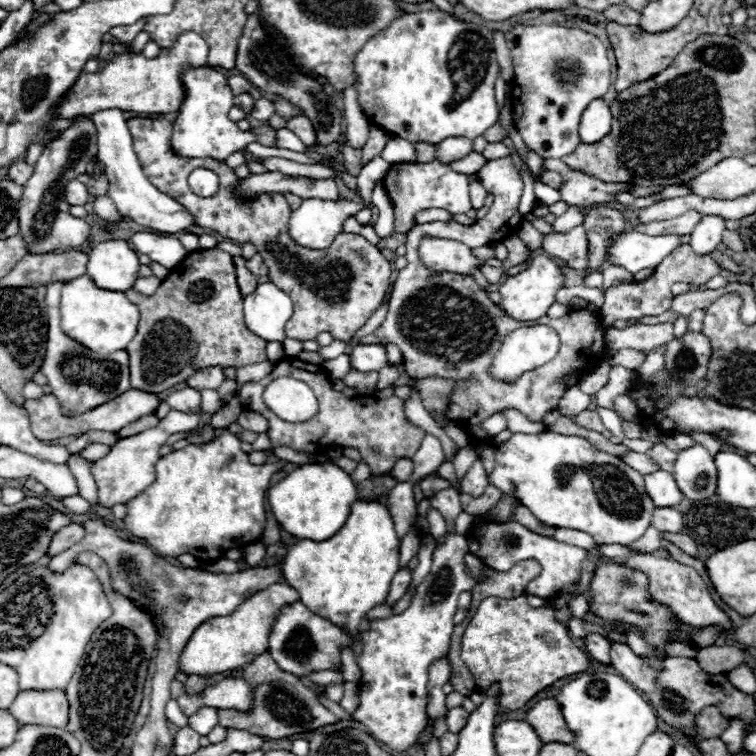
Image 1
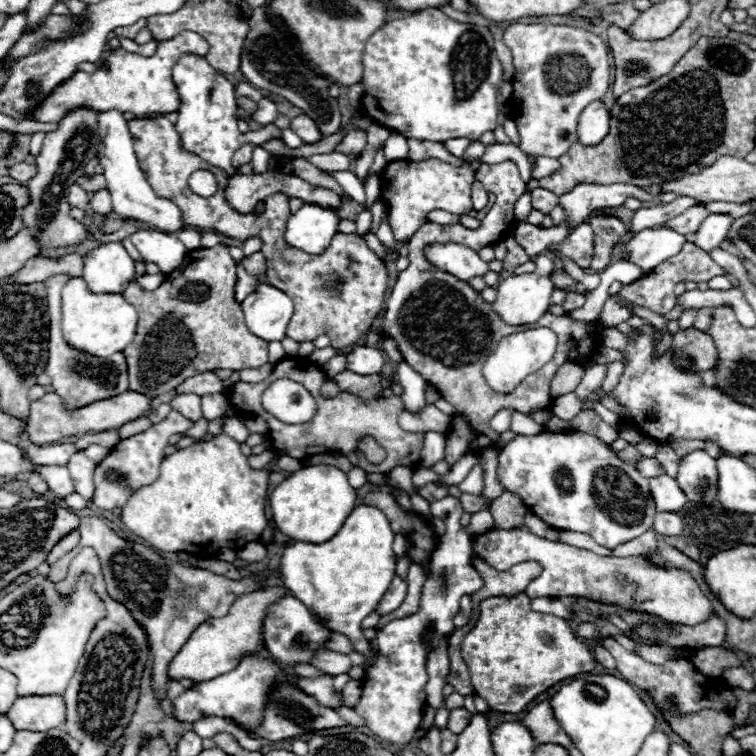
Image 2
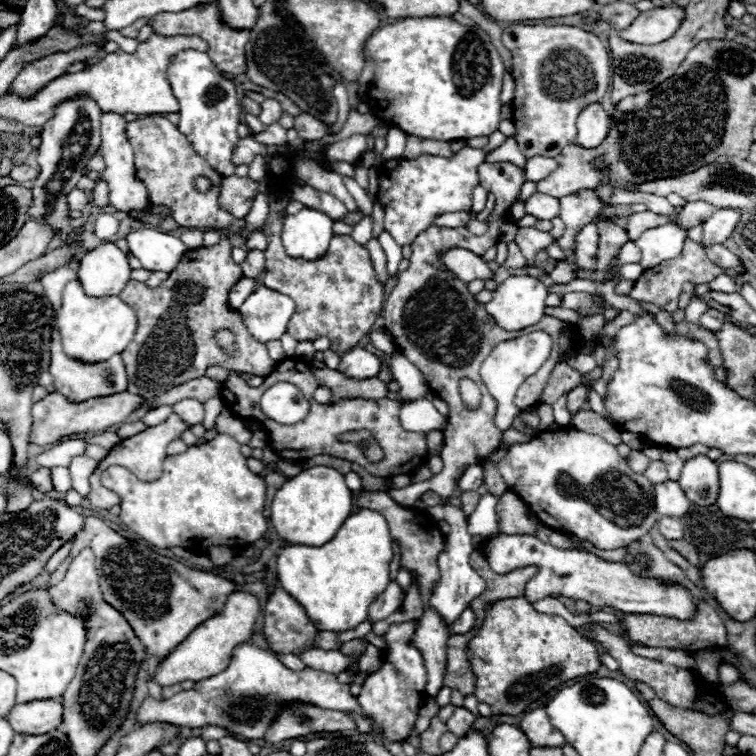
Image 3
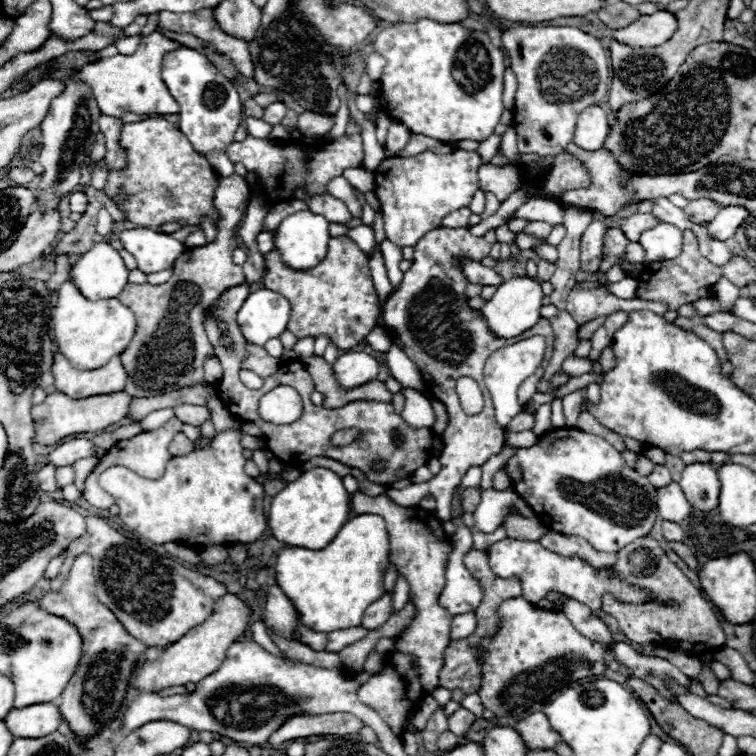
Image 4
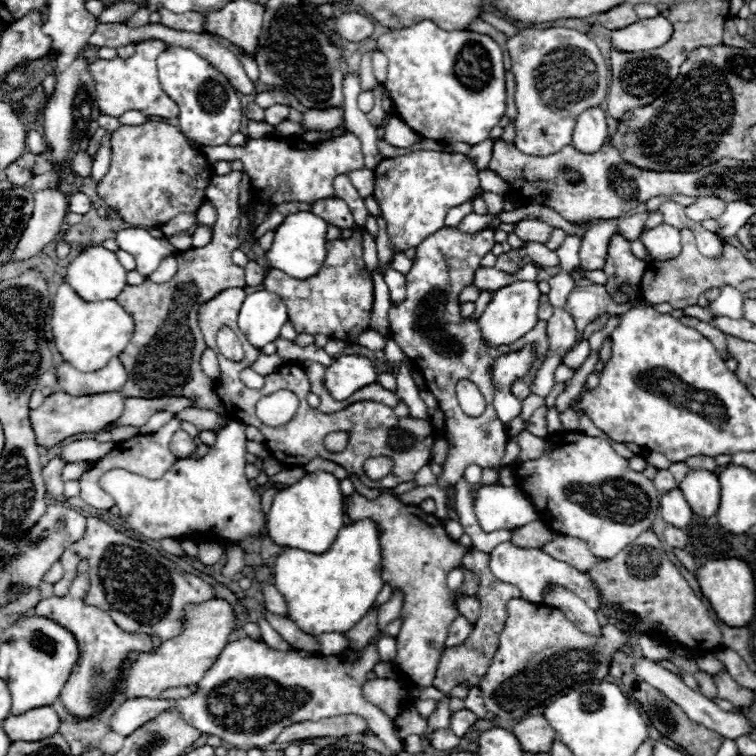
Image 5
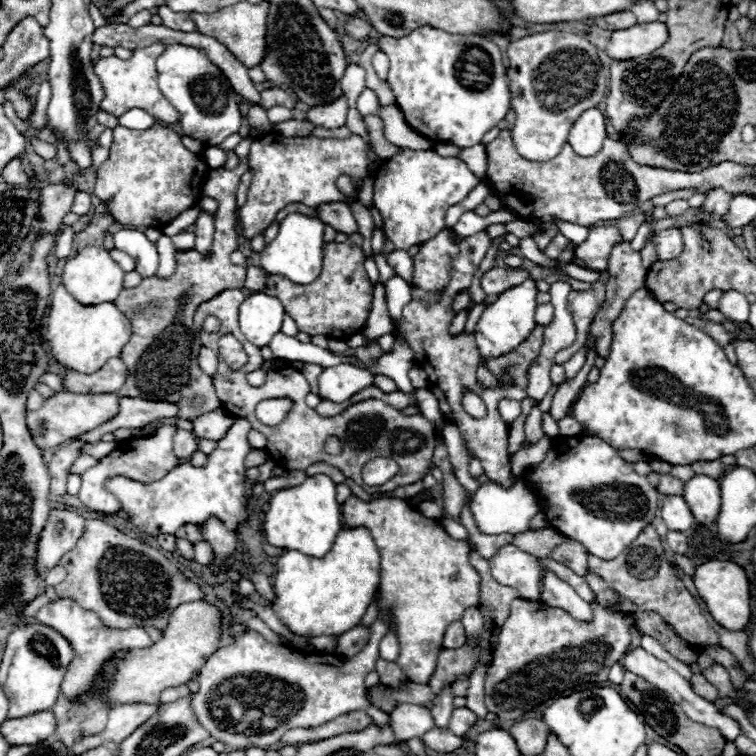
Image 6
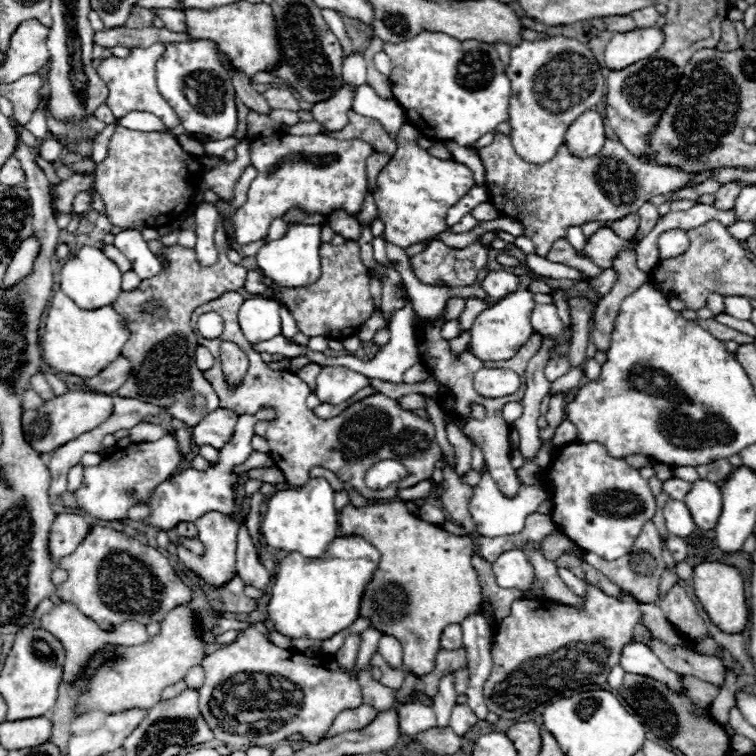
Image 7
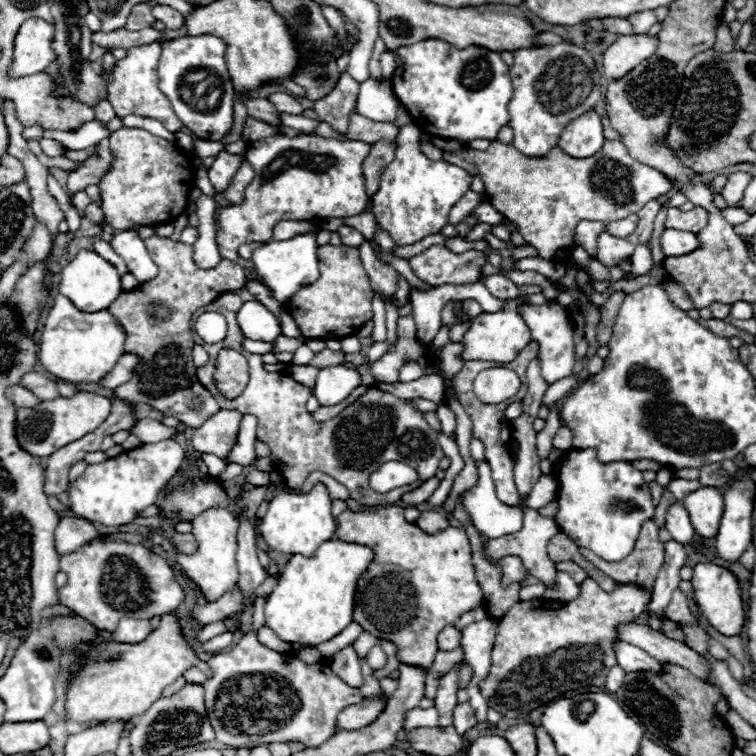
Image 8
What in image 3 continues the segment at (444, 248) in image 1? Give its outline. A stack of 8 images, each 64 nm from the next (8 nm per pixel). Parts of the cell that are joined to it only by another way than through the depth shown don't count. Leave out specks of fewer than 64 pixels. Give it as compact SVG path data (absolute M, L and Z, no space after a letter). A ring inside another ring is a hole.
M450 248L442 252L438 258L444 264L444 268L456 274L456 278L460 278L462 282L470 282L476 278L486 280L494 276L494 272L488 268L488 262L484 262L480 256L466 248Z

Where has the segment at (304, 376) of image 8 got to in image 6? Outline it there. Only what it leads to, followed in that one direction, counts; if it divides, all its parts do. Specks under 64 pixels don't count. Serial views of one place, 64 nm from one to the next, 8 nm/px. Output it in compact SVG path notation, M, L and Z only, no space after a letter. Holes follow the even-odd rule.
M304 364L304 368L302 368L302 374L308 378L308 384L310 384L312 392L316 392L316 394L318 394L318 376L322 374L322 370L324 368L320 368L318 364Z

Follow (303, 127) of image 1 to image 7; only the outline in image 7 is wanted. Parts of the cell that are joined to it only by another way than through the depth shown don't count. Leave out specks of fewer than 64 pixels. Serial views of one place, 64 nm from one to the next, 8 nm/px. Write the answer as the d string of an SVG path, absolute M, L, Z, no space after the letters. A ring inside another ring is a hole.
M344 86L340 90L340 94L334 94L332 100L328 102L320 102L320 104L314 104L314 108L310 110L312 118L316 122L320 122L326 130L342 130L346 124L348 124L348 110L352 106L352 94L348 92L348 86Z

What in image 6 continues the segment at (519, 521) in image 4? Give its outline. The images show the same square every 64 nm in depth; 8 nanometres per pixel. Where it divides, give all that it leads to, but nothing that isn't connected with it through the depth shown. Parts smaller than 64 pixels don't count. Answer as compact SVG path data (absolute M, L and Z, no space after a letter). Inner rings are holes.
M552 528L548 530L526 530L514 536L516 548L524 550L524 552L532 552L536 556L550 556L552 546L556 546L556 542L562 542L564 536Z

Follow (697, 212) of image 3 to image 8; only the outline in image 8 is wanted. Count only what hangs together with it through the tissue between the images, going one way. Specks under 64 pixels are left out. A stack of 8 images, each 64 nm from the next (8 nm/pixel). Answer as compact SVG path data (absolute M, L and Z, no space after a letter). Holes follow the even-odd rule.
M734 172L734 174L728 176L728 182L720 192L720 196L726 200L728 206L734 206L734 204L740 202L740 198L744 194L744 188L748 186L750 180L752 180L752 176L746 174L746 172Z

